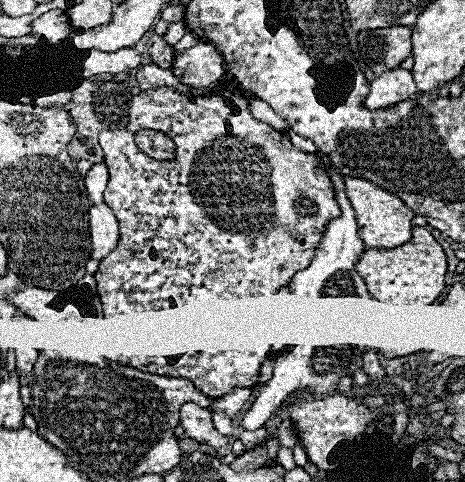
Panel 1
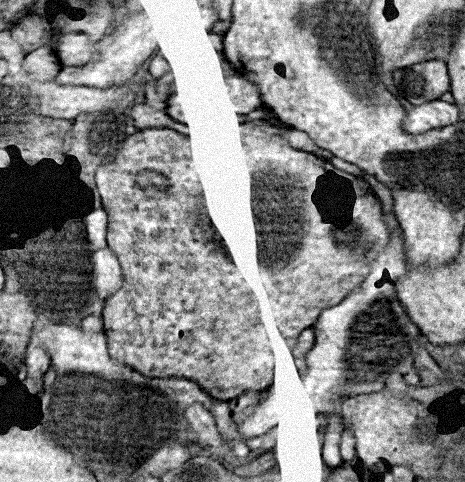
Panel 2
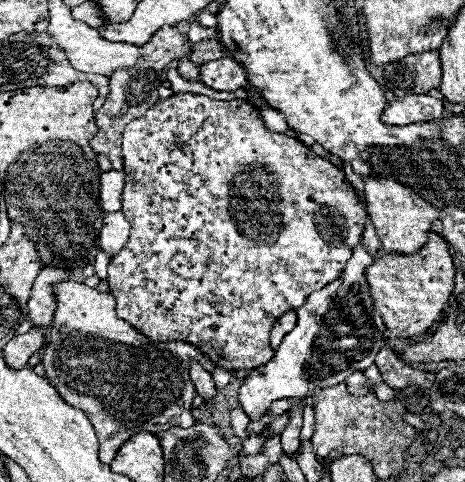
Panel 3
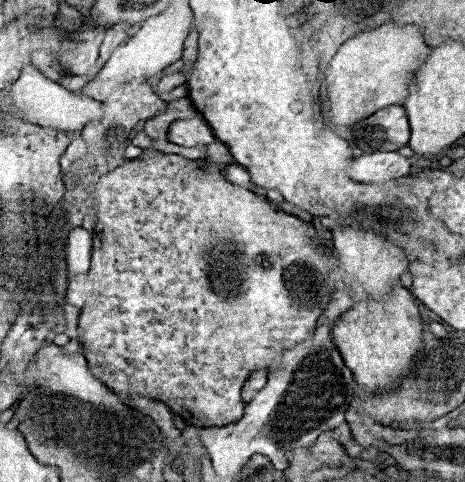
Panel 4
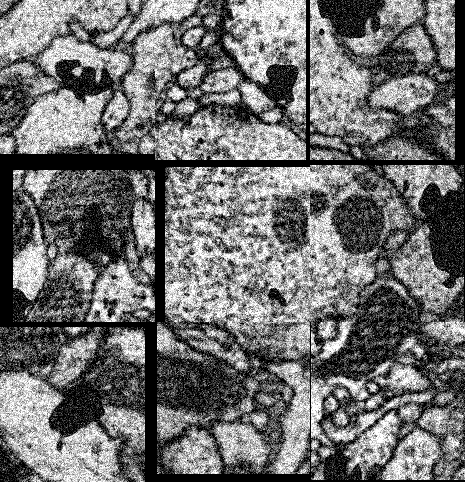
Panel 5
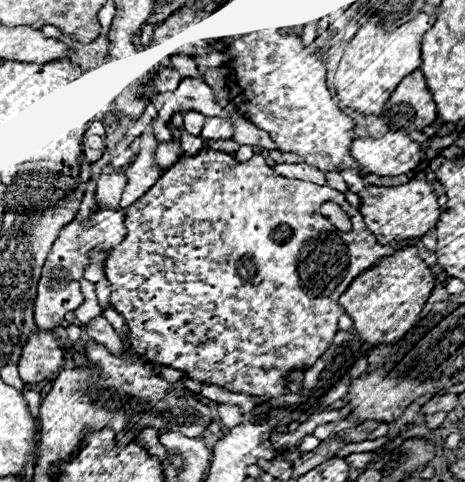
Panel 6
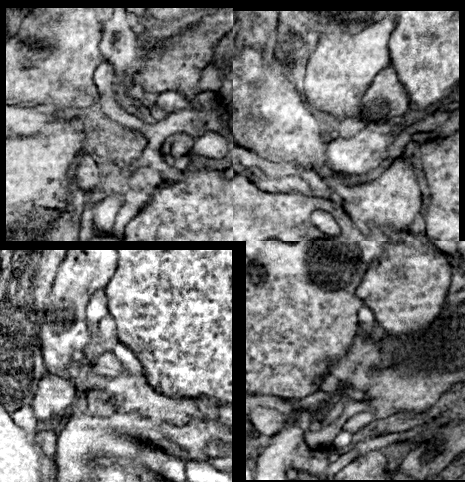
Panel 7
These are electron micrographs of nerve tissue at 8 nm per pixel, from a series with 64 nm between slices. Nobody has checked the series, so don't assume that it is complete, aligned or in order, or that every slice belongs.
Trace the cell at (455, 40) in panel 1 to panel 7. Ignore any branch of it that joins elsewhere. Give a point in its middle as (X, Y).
(432, 49)

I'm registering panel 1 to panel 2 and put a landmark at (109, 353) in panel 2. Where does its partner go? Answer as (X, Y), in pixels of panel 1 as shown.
(104, 313)

